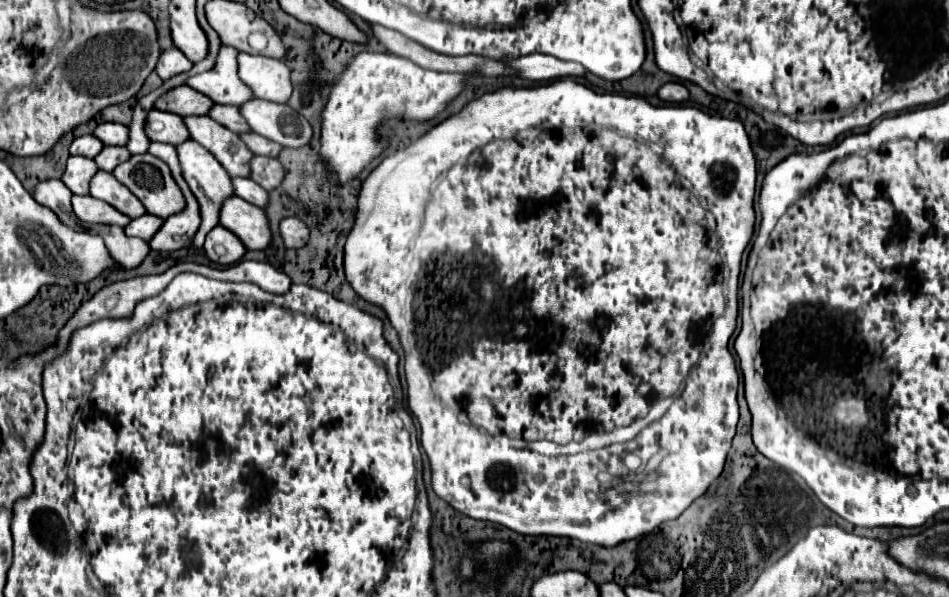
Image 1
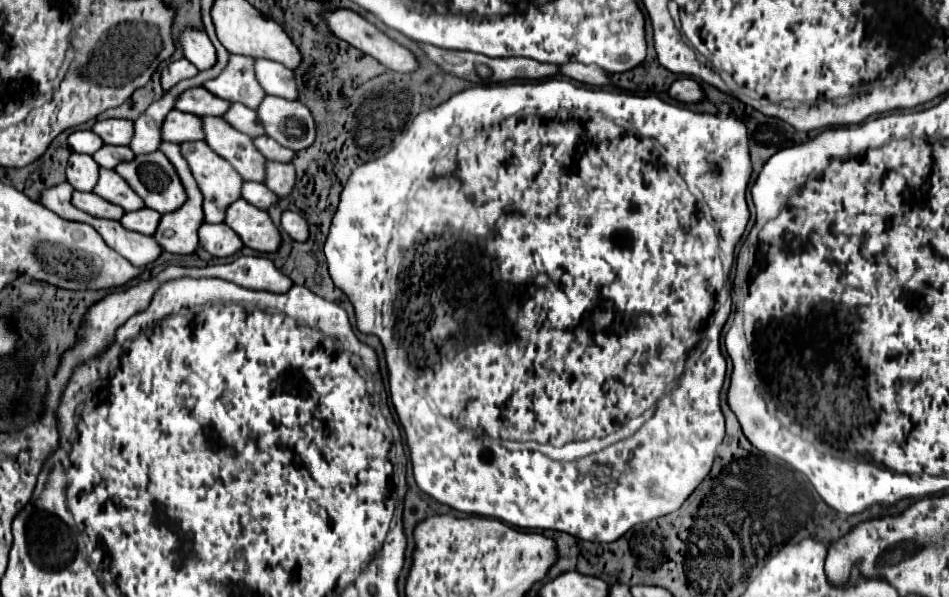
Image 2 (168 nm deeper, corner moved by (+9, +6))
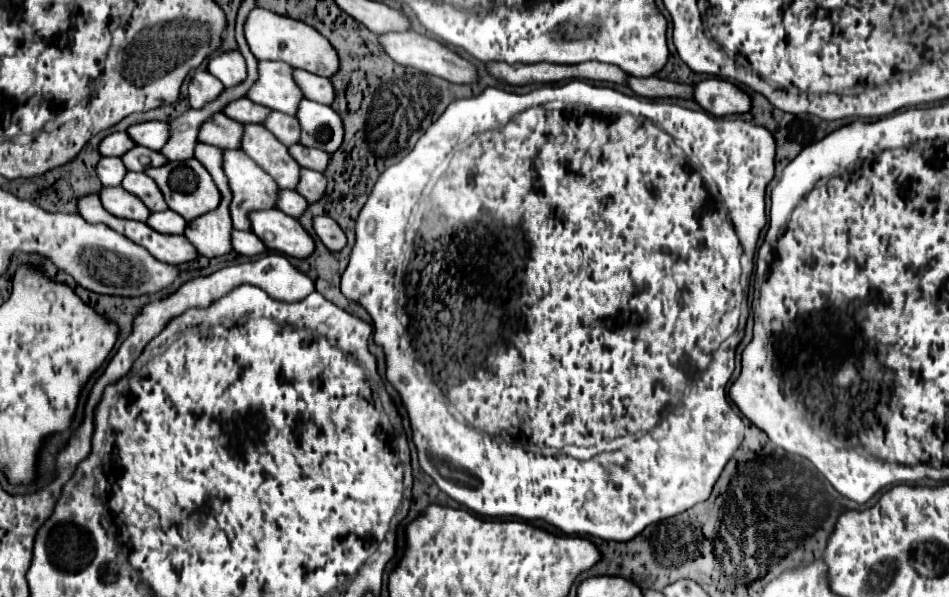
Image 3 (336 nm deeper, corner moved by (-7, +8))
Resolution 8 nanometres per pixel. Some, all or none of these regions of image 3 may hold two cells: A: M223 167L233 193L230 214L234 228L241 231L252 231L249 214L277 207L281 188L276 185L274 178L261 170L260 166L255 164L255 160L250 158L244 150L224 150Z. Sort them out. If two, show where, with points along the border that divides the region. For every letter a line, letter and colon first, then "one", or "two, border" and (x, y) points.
A: one

